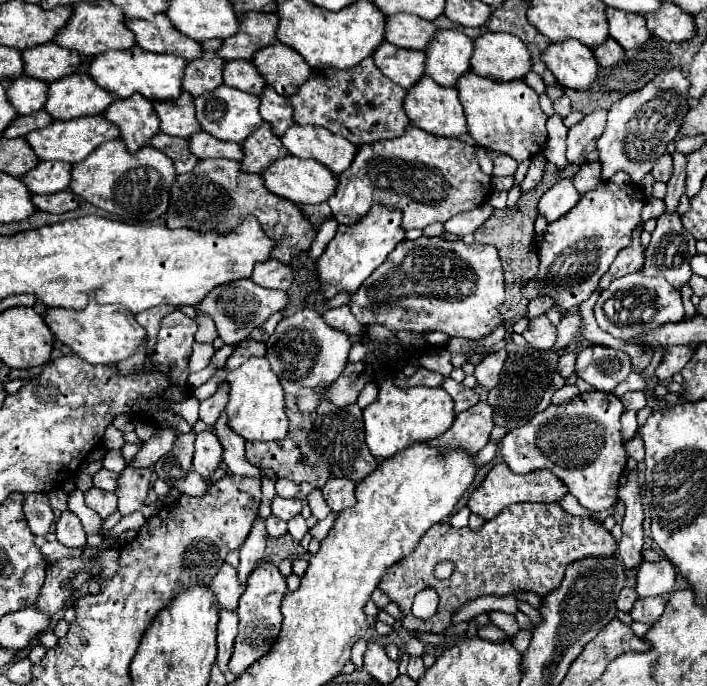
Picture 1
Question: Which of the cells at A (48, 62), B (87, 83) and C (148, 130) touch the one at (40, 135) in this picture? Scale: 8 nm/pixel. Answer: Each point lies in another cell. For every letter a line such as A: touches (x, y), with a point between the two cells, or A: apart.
A: apart
B: touches (77, 117)
C: touches (112, 123)

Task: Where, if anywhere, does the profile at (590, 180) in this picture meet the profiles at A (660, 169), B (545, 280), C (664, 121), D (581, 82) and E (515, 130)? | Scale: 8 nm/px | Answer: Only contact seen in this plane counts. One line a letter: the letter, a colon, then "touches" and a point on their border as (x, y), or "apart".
A: apart
B: touches (592, 189)
C: touches (601, 170)
D: apart
E: apart

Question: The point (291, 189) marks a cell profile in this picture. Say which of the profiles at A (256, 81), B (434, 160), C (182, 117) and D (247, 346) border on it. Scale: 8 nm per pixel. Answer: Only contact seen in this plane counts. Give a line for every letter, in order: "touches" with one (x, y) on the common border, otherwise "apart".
A: apart
B: touches (334, 188)
C: apart
D: apart

